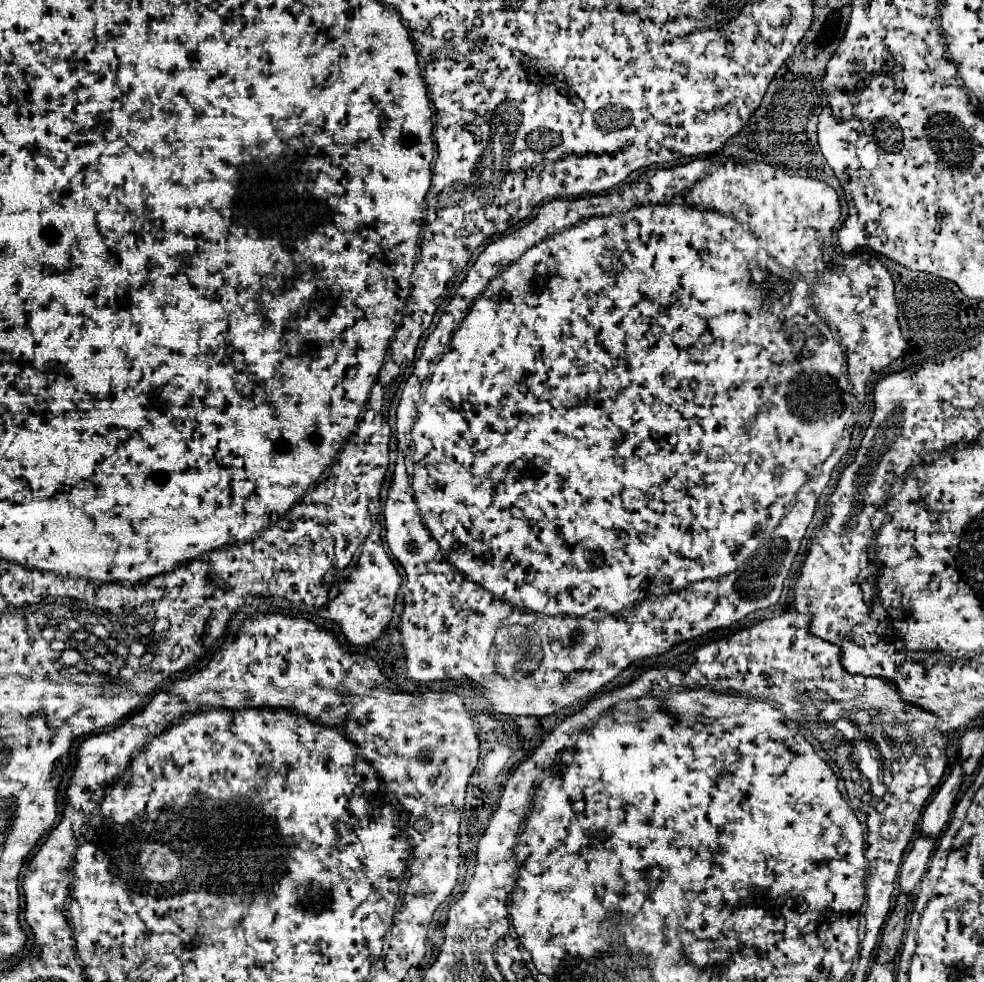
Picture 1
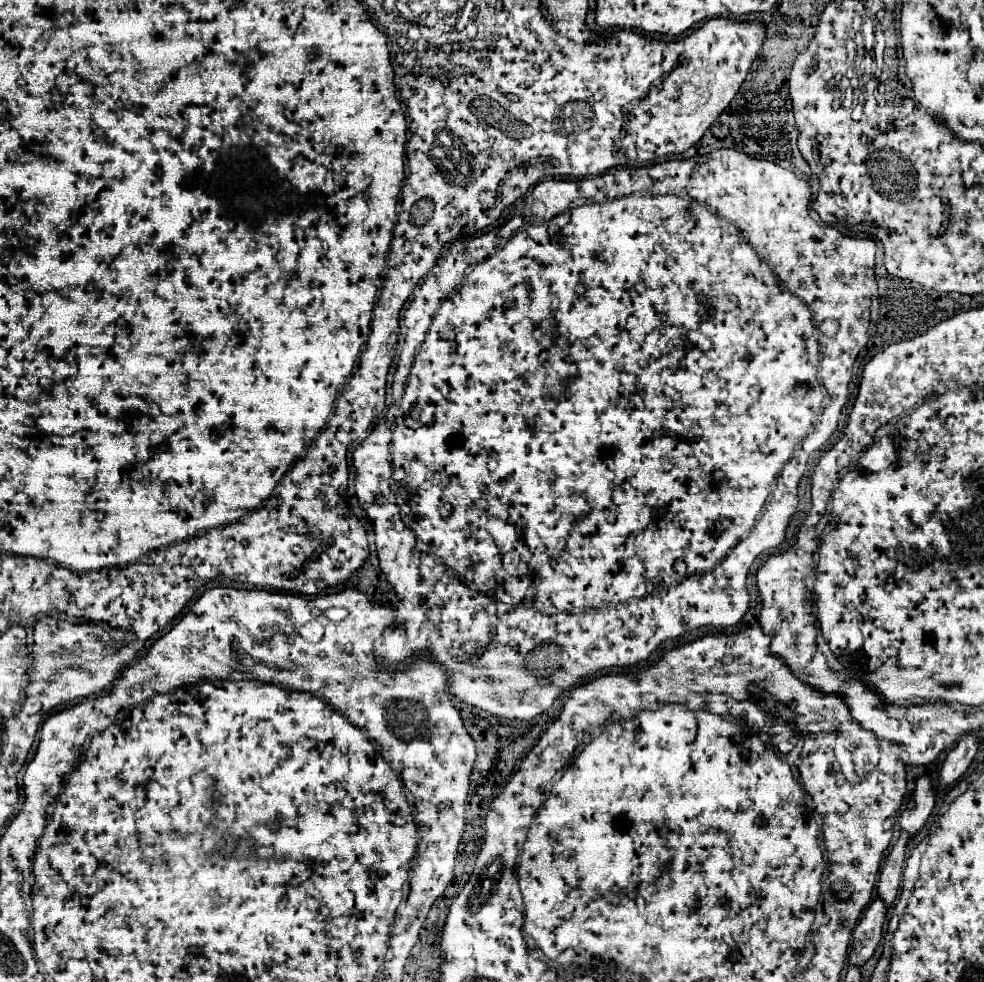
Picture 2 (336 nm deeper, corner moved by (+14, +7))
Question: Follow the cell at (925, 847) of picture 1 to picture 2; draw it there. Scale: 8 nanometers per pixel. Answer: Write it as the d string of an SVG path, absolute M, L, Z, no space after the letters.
M880 897L872 901L872 905L866 909L864 917L854 929L852 937L852 949L850 949L850 963L864 965L876 951L880 939L882 939L882 925L888 913L888 903Z

